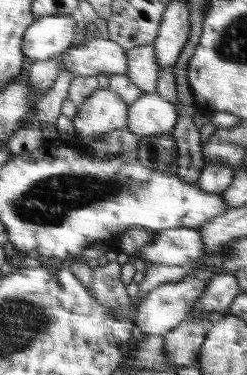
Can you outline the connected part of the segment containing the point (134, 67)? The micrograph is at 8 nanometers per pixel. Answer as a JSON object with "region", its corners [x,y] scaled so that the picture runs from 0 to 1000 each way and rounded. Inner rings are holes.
{"region":[[[623,117],[551,123],[510,141],[510,200],[551,229],[575,235],[575,248],[632,245],[632,216],[640,211],[640,171],[623,144]]]}

